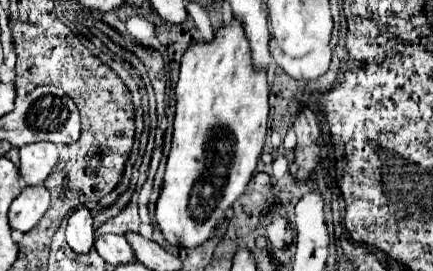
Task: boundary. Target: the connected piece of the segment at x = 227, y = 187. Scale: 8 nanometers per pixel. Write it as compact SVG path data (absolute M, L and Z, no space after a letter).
M235 17L231 19L229 25L223 25L221 29L215 31L211 41L203 41L203 43L195 43L191 45L183 59L181 59L181 73L179 73L179 81L175 87L175 95L177 95L177 113L175 113L175 131L173 131L173 143L171 143L171 153L167 159L167 167L165 167L165 183L157 201L157 223L165 235L165 239L171 245L181 245L187 249L193 249L201 243L205 243L213 231L213 227L219 223L219 217L225 215L225 211L245 193L247 183L251 181L251 175L257 167L263 143L265 143L265 129L267 129L267 115L269 115L269 81L267 81L267 71L259 71L253 61L251 61L251 49L249 49L249 41L243 33L243 25L239 25L239 21L235 21Z

